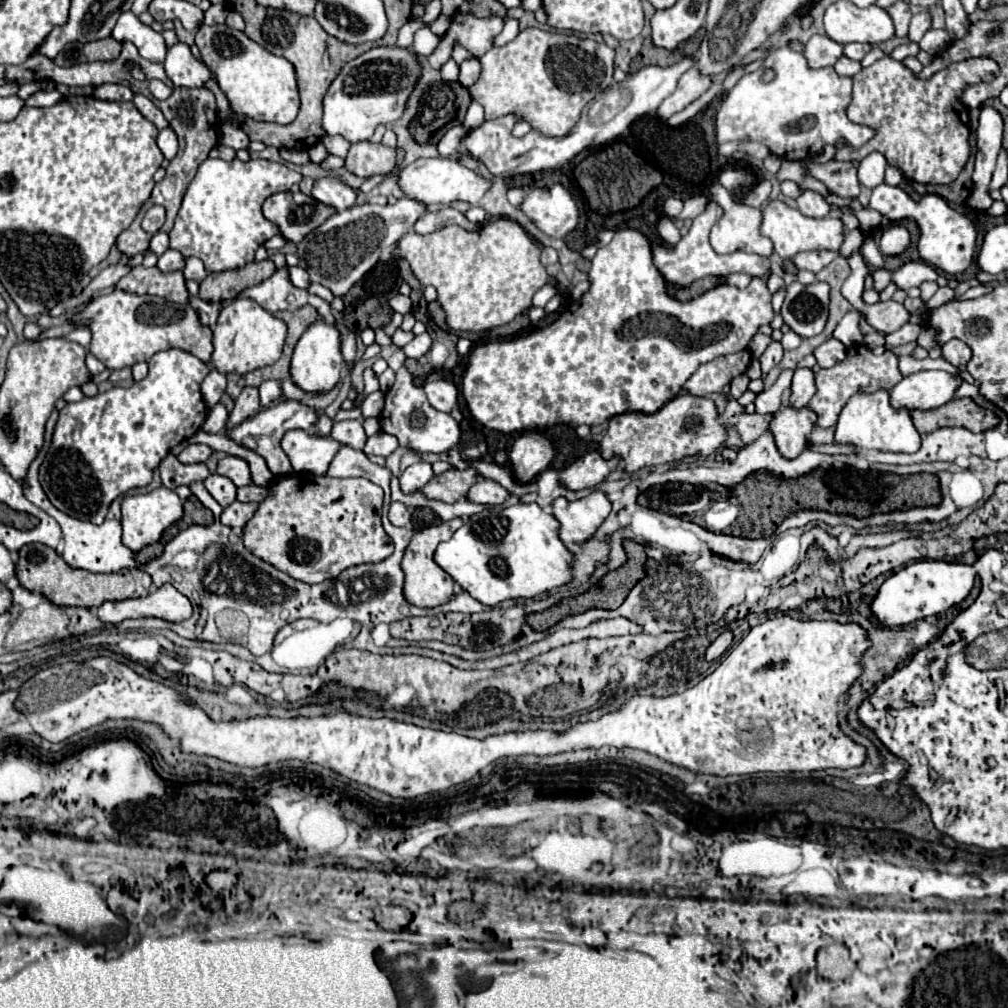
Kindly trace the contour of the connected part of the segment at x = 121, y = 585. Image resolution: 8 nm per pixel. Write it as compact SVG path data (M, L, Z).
M31 543L19 549L19 559L15 563L15 575L21 583L21 587L29 591L43 593L53 605L69 605L69 607L99 607L105 601L123 601L123 599L137 599L145 597L151 591L151 577L139 567L121 569L117 573L109 575L97 575L81 569L69 567L51 547L45 547L41 543Z

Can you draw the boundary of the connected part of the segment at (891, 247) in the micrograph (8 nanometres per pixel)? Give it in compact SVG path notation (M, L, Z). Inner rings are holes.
M891 225L883 233L883 237L879 241L879 249L883 255L901 255L909 247L909 241L911 241L911 235L909 235L907 227Z

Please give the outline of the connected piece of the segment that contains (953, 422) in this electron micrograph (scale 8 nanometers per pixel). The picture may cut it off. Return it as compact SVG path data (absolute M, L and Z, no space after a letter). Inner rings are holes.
M953 399L943 407L929 411L911 411L917 431L929 433L937 427L965 427L973 433L983 433L999 423L999 417L991 409L979 407L973 399Z

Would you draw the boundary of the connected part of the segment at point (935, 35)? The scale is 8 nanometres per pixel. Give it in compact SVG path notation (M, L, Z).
M931 29L919 41L919 47L923 51L927 51L929 55L937 55L937 53L945 51L945 47L949 47L949 45L951 45L951 39L949 39L949 33L945 29Z

